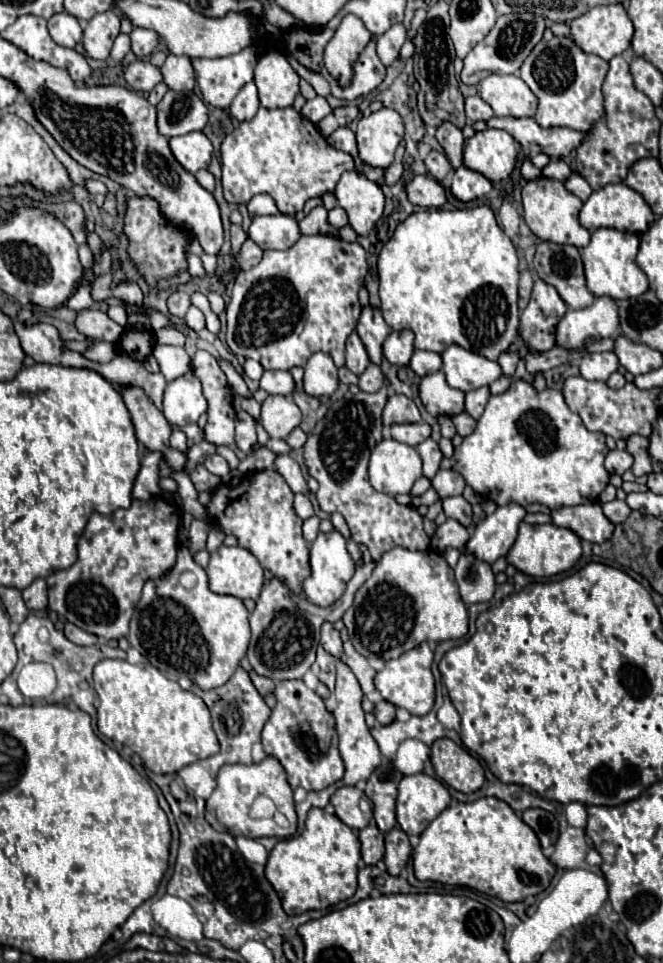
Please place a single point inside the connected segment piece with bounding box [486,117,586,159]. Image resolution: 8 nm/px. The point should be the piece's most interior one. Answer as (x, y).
(558, 142)

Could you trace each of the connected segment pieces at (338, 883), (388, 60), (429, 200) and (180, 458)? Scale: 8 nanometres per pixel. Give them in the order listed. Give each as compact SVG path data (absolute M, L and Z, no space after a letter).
M312 809L306 819L304 833L280 839L268 855L266 879L278 893L282 909L288 915L300 915L310 909L326 909L356 891L356 873L360 861L360 841L356 833L336 815Z
M402 23L392 25L380 39L378 39L378 57L388 67L398 59L400 47L406 41L406 29Z
M418 175L408 185L408 199L414 205L424 207L442 207L446 203L446 191L444 187L430 175Z
M130 385L130 387L124 387L120 395L130 411L138 441L150 451L162 451L162 455L166 457L166 463L174 471L186 471L186 465L188 465L186 453L170 445L170 433L172 433L170 423L166 421L162 411L150 401L144 389Z

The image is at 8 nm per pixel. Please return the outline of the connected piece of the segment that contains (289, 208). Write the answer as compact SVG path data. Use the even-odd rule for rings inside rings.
M260 107L252 121L240 123L224 137L220 163L222 191L228 203L248 203L254 195L266 193L276 201L280 213L292 217L304 209L308 199L332 193L342 173L355 168L354 157L334 149L318 127L294 111L294 107L274 111Z

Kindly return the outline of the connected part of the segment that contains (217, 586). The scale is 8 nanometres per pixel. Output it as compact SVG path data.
M222 545L210 555L206 573L208 585L214 593L232 595L238 599L256 599L264 583L262 565L242 547Z

